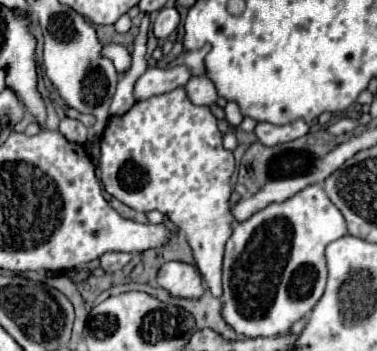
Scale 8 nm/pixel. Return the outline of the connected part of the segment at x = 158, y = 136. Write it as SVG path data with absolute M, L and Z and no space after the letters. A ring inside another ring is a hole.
M184 87L172 89L170 93L154 95L144 101L136 101L124 115L112 115L102 137L100 137L100 179L108 195L134 211L150 213L158 209L166 215L182 233L192 247L196 267L210 291L222 295L222 255L224 245L230 239L234 217L230 213L230 179L234 175L234 155L222 147L222 133L210 107L194 105Z

